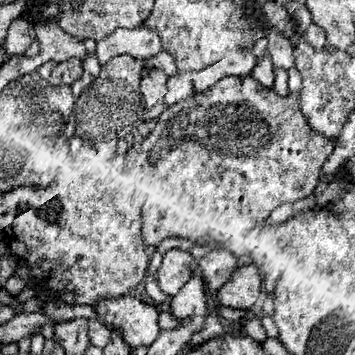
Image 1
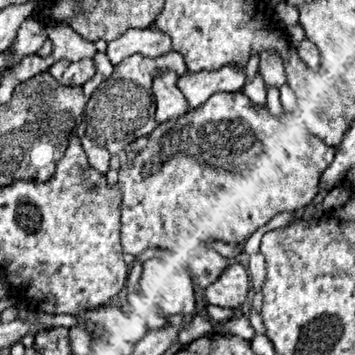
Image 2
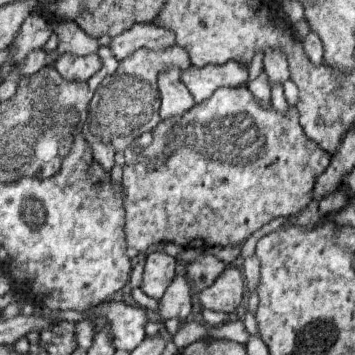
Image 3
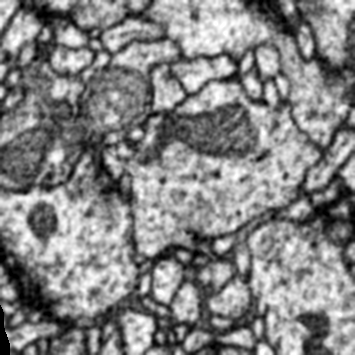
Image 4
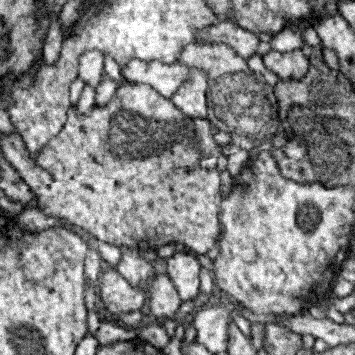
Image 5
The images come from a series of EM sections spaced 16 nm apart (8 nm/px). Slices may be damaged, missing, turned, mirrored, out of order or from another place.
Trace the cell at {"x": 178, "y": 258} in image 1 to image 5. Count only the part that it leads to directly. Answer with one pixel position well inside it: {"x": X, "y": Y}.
{"x": 183, "y": 269}

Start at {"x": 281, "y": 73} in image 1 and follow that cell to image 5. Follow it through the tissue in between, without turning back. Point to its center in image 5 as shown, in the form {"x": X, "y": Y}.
{"x": 87, "y": 99}

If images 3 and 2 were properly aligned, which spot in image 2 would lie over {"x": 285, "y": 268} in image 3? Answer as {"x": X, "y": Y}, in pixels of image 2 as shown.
{"x": 289, "y": 263}

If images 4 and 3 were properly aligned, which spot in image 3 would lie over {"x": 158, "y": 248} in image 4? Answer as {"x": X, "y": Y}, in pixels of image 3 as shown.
{"x": 150, "y": 241}

